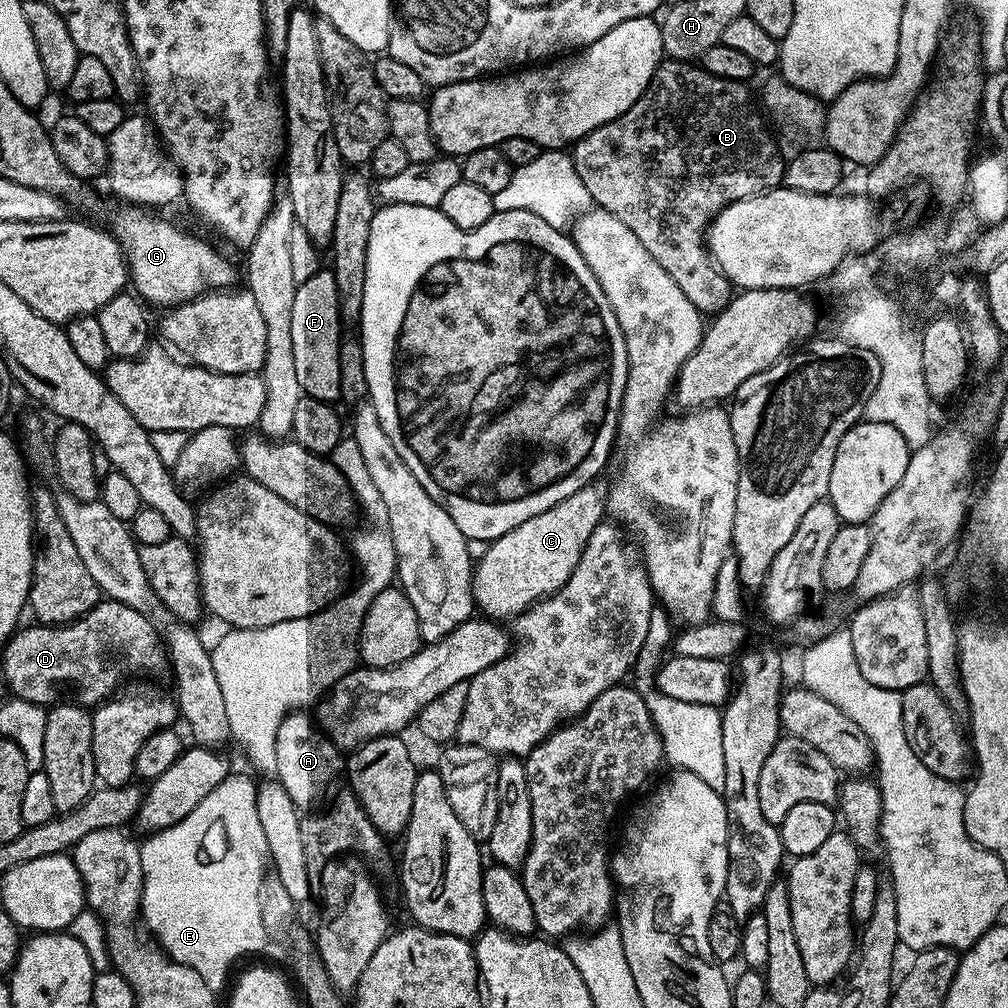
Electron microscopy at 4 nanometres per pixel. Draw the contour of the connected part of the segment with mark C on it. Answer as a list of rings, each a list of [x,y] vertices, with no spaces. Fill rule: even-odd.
[[[597,478],[582,486],[570,498],[562,498],[550,510],[526,518],[522,526],[514,526],[514,530],[485,547],[488,549],[481,560],[479,557],[475,561],[472,574],[472,599],[485,617],[515,618],[568,581],[570,574],[574,574],[574,566],[578,566],[578,558],[582,558],[582,550],[586,550],[586,542],[590,542],[590,534],[605,519],[610,488],[602,481]]]

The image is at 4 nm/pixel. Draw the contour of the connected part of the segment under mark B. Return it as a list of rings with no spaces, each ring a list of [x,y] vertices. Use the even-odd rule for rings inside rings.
[[[661,59],[656,66],[656,72],[652,75],[652,81],[648,83],[647,90],[641,94],[638,102],[634,102],[634,106],[630,106],[630,110],[626,110],[618,118],[590,130],[590,134],[586,134],[581,140],[576,141],[570,152],[574,166],[578,170],[578,178],[582,178],[582,186],[586,186],[593,205],[614,214],[614,218],[618,218],[618,222],[626,222],[626,226],[630,226],[630,230],[634,230],[634,234],[638,234],[638,242],[642,242],[642,246],[646,246],[646,250],[650,250],[654,262],[658,262],[658,266],[662,266],[662,270],[666,270],[666,274],[670,274],[670,278],[674,278],[678,290],[682,290],[682,294],[686,294],[686,298],[690,298],[690,302],[694,302],[694,306],[702,314],[715,314],[722,311],[732,301],[734,295],[734,286],[721,274],[708,252],[706,233],[709,224],[726,206],[751,196],[761,196],[763,192],[781,187],[784,182],[785,157],[780,157],[780,148],[776,145],[771,130],[764,125],[764,120],[760,117],[761,109],[754,96],[754,101],[752,101],[748,87],[747,83],[738,80],[718,78],[707,72],[704,67],[697,66],[687,60]]]

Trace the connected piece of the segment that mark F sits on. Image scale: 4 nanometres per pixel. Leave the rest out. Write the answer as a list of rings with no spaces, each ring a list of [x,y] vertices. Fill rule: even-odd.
[[[321,270],[297,285],[293,305],[294,368],[298,382],[305,395],[318,398],[319,401],[333,403],[340,397],[340,375],[338,354],[340,353],[340,303],[337,300],[337,286],[330,270]]]

